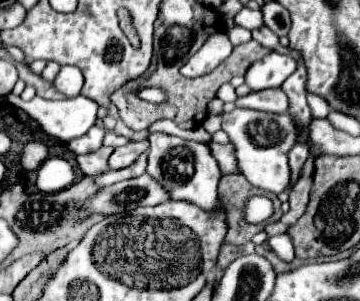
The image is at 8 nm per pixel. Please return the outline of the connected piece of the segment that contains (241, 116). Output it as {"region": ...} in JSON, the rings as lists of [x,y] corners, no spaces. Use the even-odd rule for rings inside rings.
{"region":[[[236,107],[230,113],[220,113],[220,117],[222,117],[222,131],[234,145],[234,157],[244,177],[258,189],[272,193],[284,191],[290,183],[290,167],[286,153],[296,143],[296,127],[290,115],[262,113]]]}

